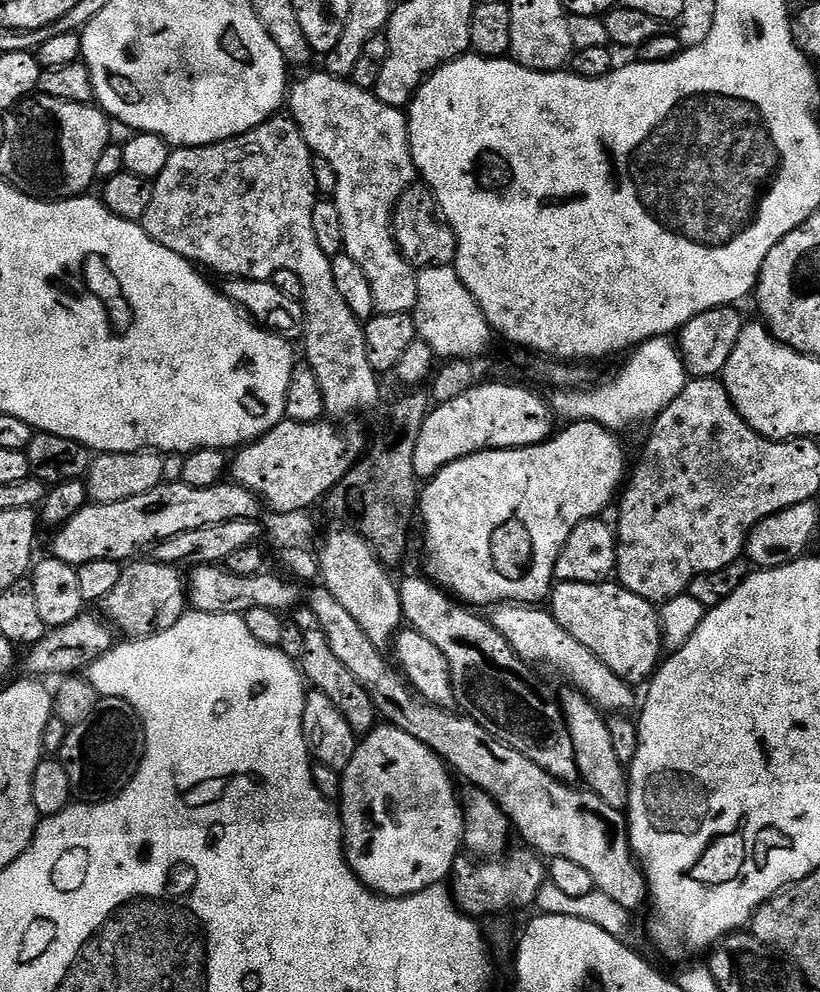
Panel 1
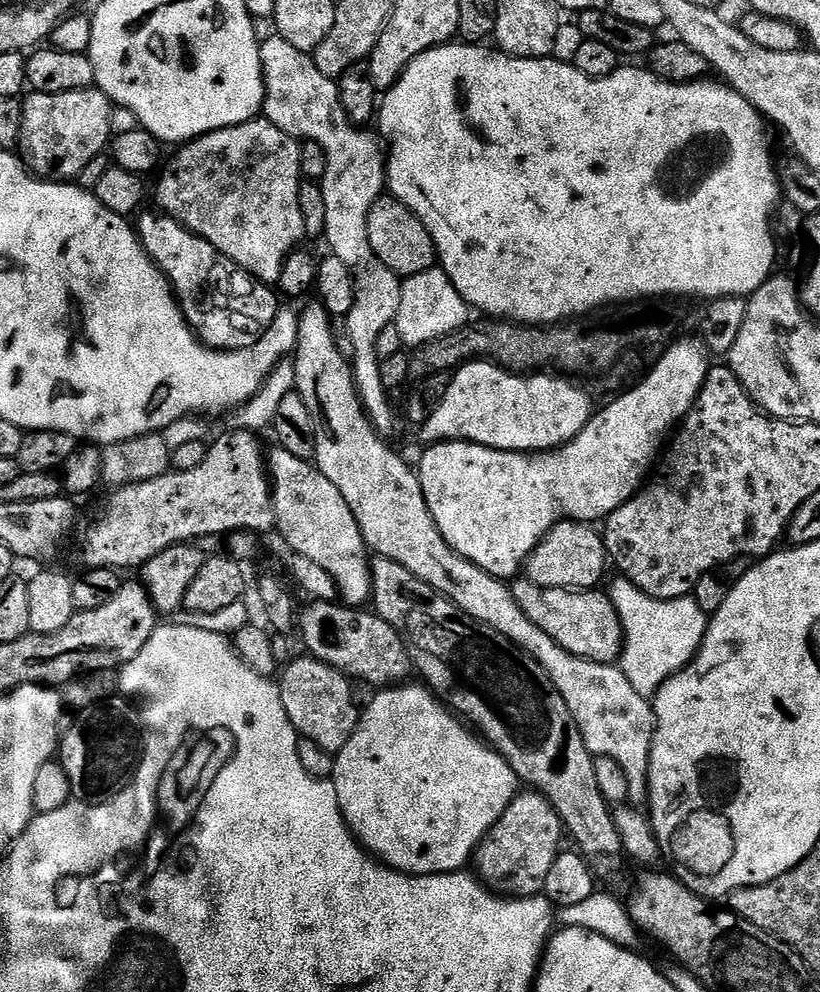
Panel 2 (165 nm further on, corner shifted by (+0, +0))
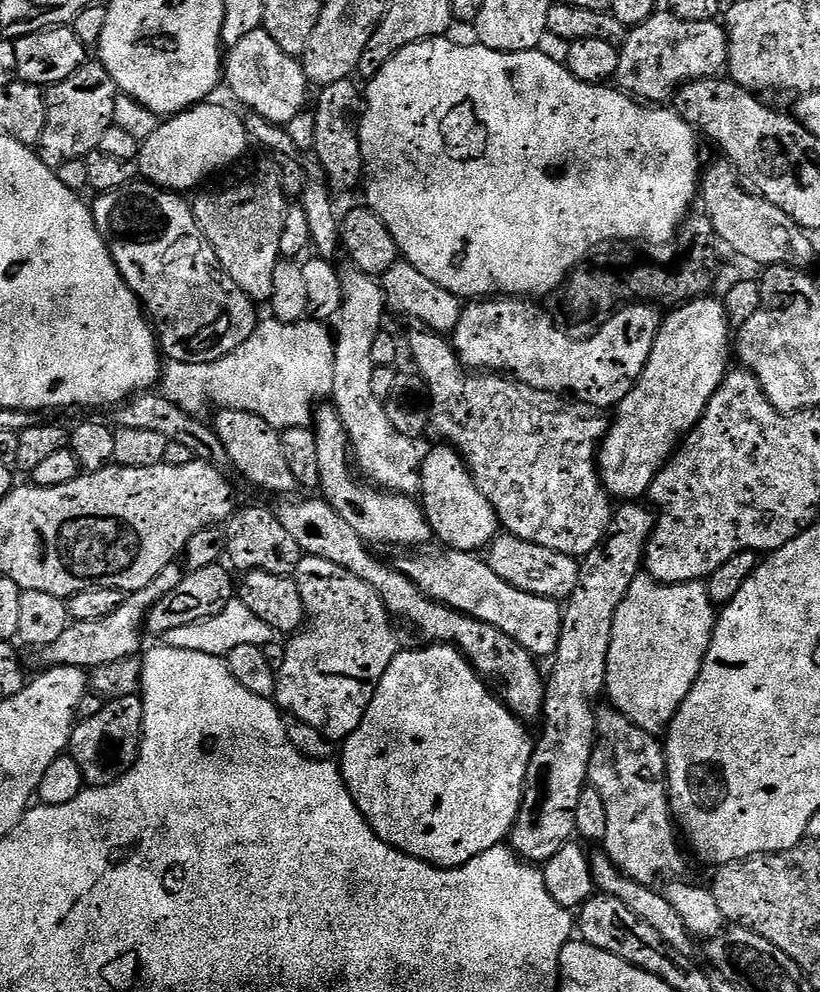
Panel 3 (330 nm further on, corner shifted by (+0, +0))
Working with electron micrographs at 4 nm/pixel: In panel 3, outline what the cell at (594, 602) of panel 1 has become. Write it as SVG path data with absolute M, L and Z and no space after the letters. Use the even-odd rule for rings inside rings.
M416 550L411 554L401 555L404 557L395 561L394 567L406 574L432 600L492 626L498 626L498 630L510 634L514 642L521 644L537 658L555 657L556 647L564 630L564 608L561 601L518 590L518 586L512 586L510 582L506 582L506 578L500 578L477 553L424 551L428 550Z

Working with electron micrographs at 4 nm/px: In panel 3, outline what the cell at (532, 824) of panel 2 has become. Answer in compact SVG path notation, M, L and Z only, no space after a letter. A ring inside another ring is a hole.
M624 502L613 511L612 521L604 543L598 545L588 556L583 557L580 581L574 594L568 597L564 608L564 630L556 647L556 655L551 661L552 676L546 680L546 713L544 733L535 741L532 761L528 767L528 782L524 790L524 801L518 818L510 833L510 847L521 860L537 866L554 858L562 846L573 843L576 832L576 815L580 812L580 799L588 784L588 767L598 739L600 716L596 707L600 695L605 695L608 687L608 659L614 634L614 618L618 606L626 598L631 583L641 575L644 568L644 554L648 550L648 539L656 529L656 513L647 503Z

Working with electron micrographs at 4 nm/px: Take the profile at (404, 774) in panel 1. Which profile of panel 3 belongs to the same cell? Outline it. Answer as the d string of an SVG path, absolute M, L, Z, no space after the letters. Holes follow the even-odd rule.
M430 644L426 648L397 651L390 662L386 674L376 687L374 698L354 734L343 741L344 753L338 756L340 772L344 776L346 786L360 808L360 812L368 819L368 825L382 837L392 848L410 854L414 858L424 860L438 868L460 868L470 863L478 854L486 854L486 850L499 848L509 839L514 822L520 813L524 801L524 790L528 782L528 767L534 751L533 737L528 737L525 721L516 716L504 705L504 701L486 683L483 676L472 667L472 663L452 644Z

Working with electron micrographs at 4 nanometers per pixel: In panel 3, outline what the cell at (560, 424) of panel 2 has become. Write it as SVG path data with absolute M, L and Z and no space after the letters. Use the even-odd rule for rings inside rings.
M480 298L463 305L450 343L460 361L472 370L495 370L511 374L522 384L543 388L553 394L567 394L589 408L615 409L636 389L664 316L652 302L629 302L611 313L596 336L575 340L552 325L552 320L532 298Z

